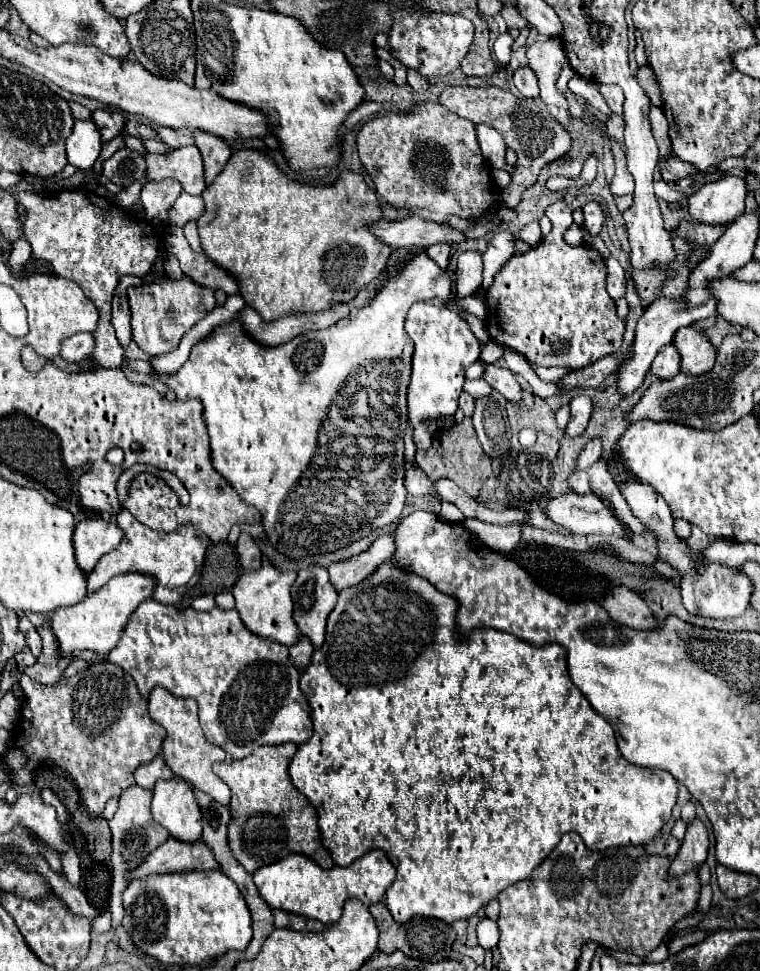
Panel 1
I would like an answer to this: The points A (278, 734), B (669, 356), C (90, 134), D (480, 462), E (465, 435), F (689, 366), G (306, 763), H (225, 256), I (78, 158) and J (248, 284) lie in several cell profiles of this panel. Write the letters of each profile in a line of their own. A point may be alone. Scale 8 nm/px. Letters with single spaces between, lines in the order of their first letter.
A
B
C I
D E
F
G
H J

